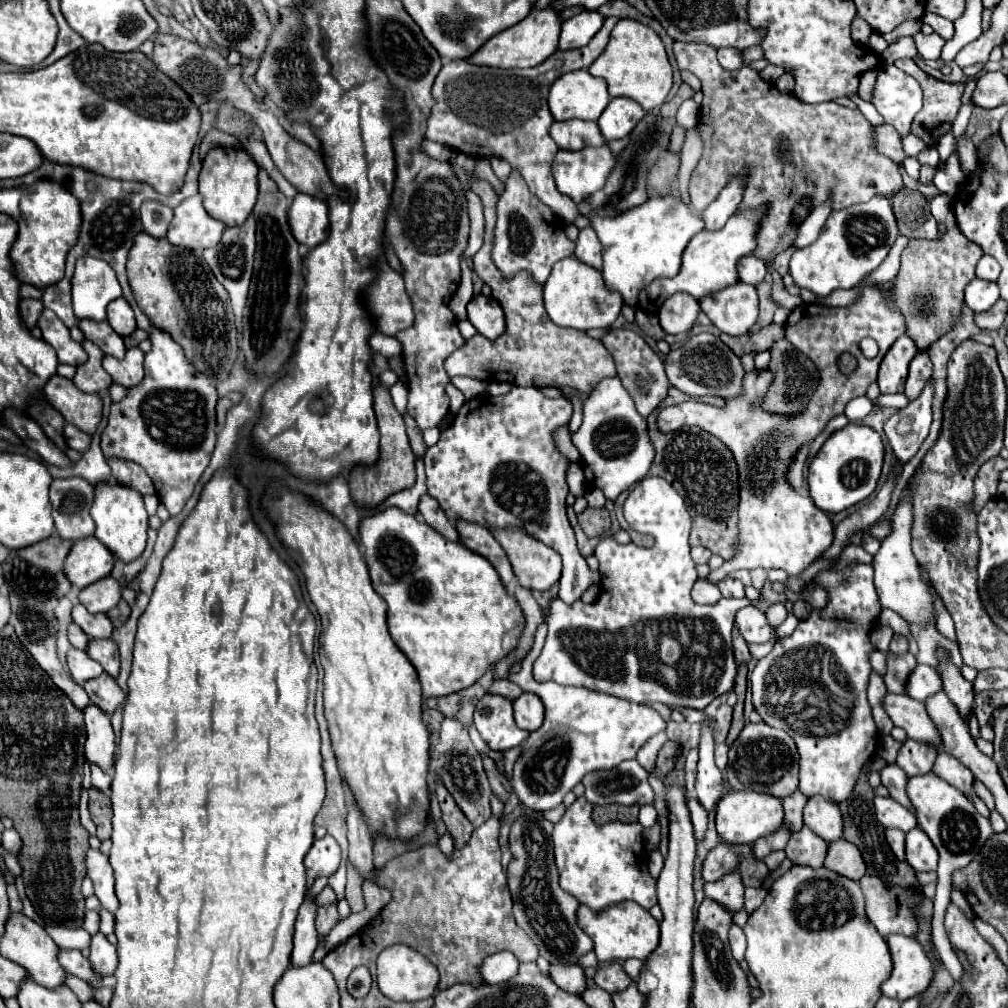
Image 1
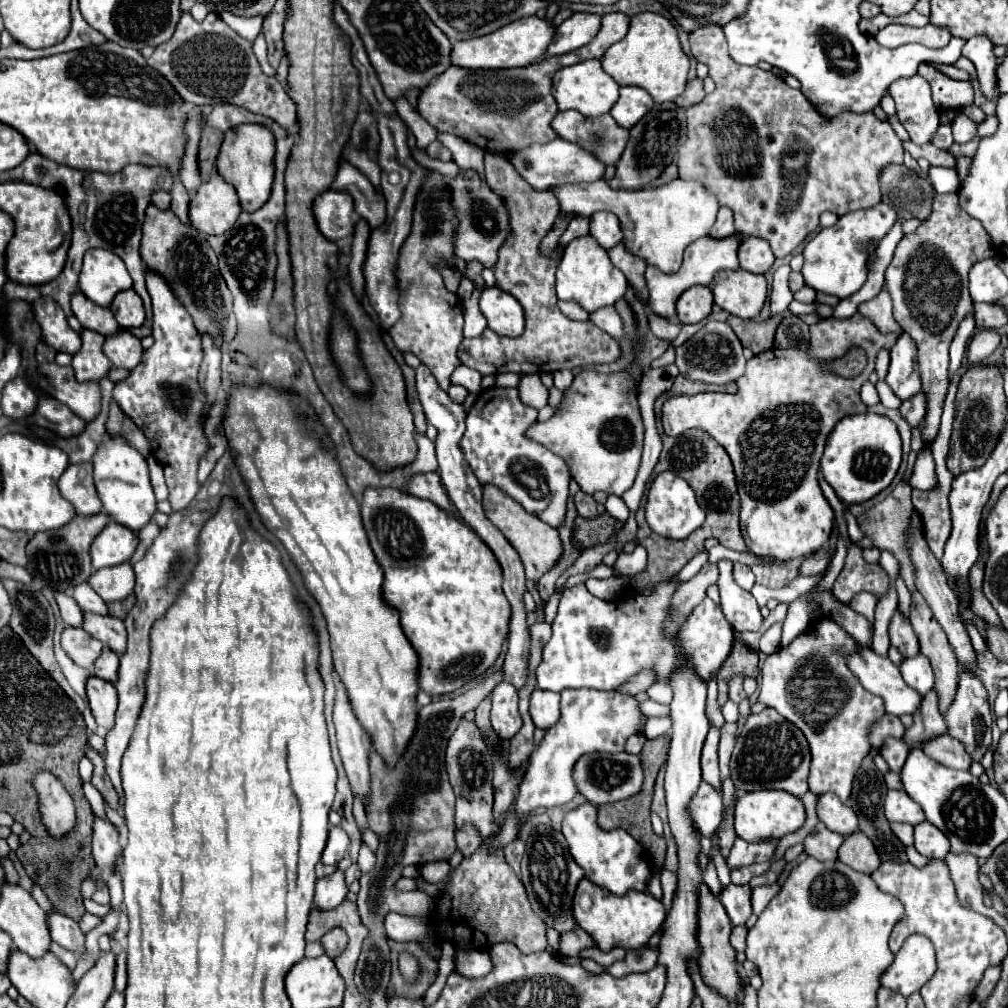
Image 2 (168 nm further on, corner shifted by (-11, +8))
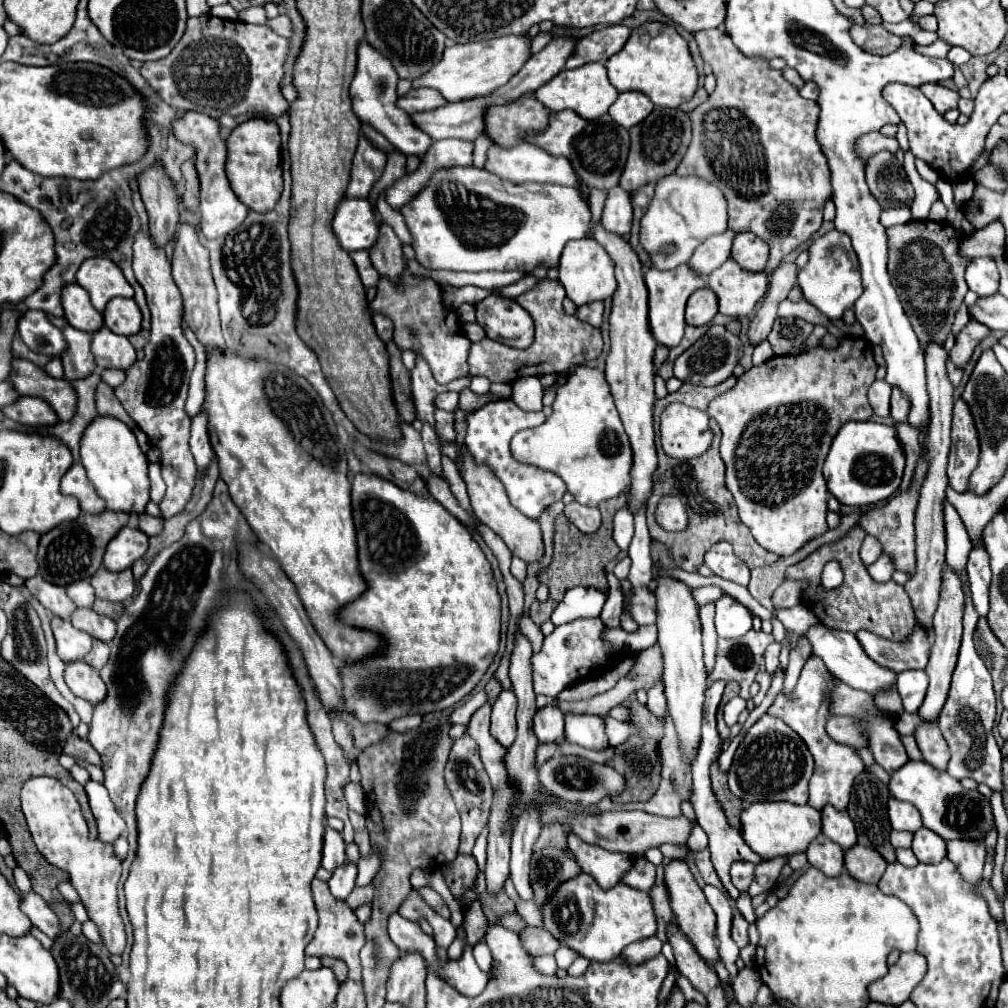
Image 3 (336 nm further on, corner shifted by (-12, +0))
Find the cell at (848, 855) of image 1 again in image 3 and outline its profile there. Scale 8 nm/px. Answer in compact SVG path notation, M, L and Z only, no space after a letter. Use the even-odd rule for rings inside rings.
M857 843L845 851L845 869L857 881L877 883L885 873L885 867L887 861L871 847L863 847Z

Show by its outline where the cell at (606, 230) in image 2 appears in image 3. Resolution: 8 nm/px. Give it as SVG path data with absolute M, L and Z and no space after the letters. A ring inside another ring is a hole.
M621 187L609 189L605 209L601 215L601 225L605 231L627 237L631 231L631 219L633 219L633 209L629 201L629 193L623 191Z

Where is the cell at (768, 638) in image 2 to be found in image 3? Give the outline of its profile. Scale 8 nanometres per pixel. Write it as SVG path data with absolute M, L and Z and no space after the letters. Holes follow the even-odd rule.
M771 643L769 647L767 647L767 651L765 651L765 667L767 667L767 671L773 675L775 673L775 669L777 669L777 665L779 665L779 651L781 651L781 647L779 647L779 643Z

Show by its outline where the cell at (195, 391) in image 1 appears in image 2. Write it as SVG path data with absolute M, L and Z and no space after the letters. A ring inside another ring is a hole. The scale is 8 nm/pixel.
M146 265L144 275L154 309L154 345L144 351L142 361L130 371L130 375L124 381L116 383L114 399L152 441L154 457L164 467L172 511L182 511L200 489L196 481L196 469L200 457L208 449L200 425L200 411L204 409L206 397L196 381L204 353L200 349L200 335L192 323L192 317L178 301L170 283Z

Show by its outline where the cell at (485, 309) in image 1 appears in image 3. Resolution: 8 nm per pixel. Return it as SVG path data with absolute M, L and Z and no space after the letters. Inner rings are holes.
M493 295L475 307L477 307L477 323L487 331L489 339L505 343L509 347L517 347L517 349L527 349L533 343L533 319L515 299Z

